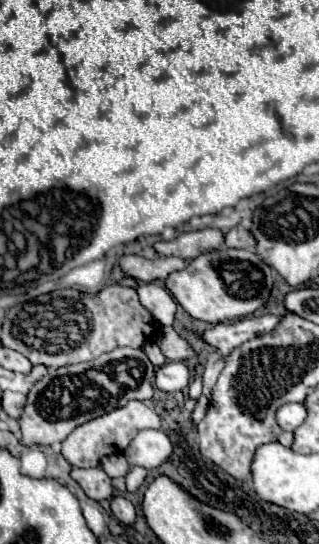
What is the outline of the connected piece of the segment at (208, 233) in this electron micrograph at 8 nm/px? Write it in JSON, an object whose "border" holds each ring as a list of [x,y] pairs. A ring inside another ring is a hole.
{"border":[[[206,228],[206,230],[184,232],[178,238],[168,242],[154,242],[154,250],[160,256],[178,256],[178,258],[190,260],[190,258],[196,258],[198,254],[216,250],[220,244],[222,244],[222,232]]]}

